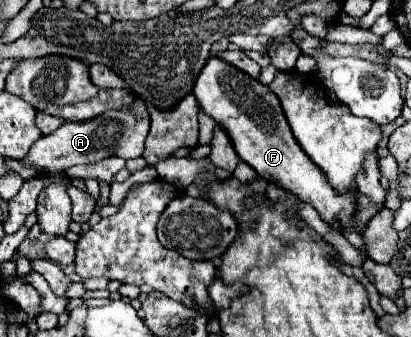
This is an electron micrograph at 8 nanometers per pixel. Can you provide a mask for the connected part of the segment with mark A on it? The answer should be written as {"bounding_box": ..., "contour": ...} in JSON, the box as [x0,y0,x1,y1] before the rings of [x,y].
{"bounding_box":[23,97,151,173],"contour":[[[135,97],[135,101],[129,107],[107,109],[105,113],[87,121],[63,121],[59,129],[55,129],[49,135],[43,135],[37,143],[31,145],[31,151],[27,153],[27,159],[23,159],[23,163],[35,165],[37,169],[41,169],[39,173],[43,171],[51,173],[51,171],[65,171],[81,163],[97,163],[107,157],[135,159],[143,153],[143,143],[149,133],[149,123],[151,121],[145,101],[141,97]]]}

